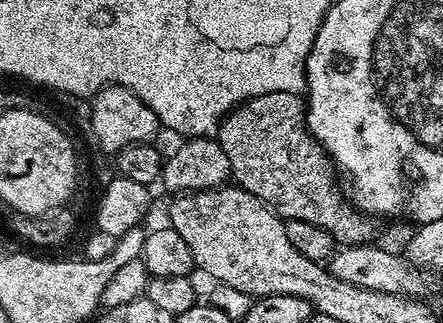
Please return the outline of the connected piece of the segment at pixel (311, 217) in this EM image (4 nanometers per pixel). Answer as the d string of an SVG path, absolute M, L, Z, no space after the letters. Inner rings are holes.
M264 93L260 97L241 103L224 116L216 132L218 144L228 156L233 182L264 201L283 220L295 219L320 225L320 229L332 233L335 244L368 243L375 237L373 218L355 209L349 202L342 203L342 195L334 188L336 168L330 154L306 129L306 104L302 95L296 93Z

